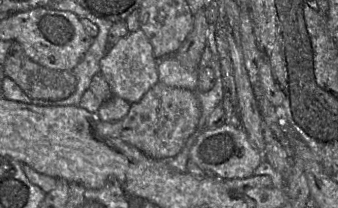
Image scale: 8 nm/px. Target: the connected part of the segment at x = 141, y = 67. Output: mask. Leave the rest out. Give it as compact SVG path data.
M140 28L120 38L101 59L100 72L108 81L114 96L121 97L130 104L139 102L159 82L158 59L144 31Z

